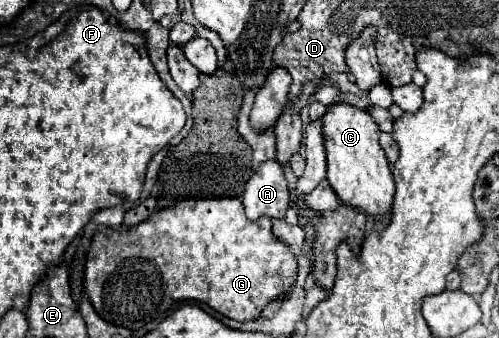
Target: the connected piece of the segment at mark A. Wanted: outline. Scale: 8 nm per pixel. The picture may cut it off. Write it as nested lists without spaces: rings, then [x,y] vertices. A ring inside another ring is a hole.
[[[276,159],[264,161],[248,179],[242,201],[250,221],[264,215],[282,219],[288,209],[288,181],[284,175],[284,165]]]

